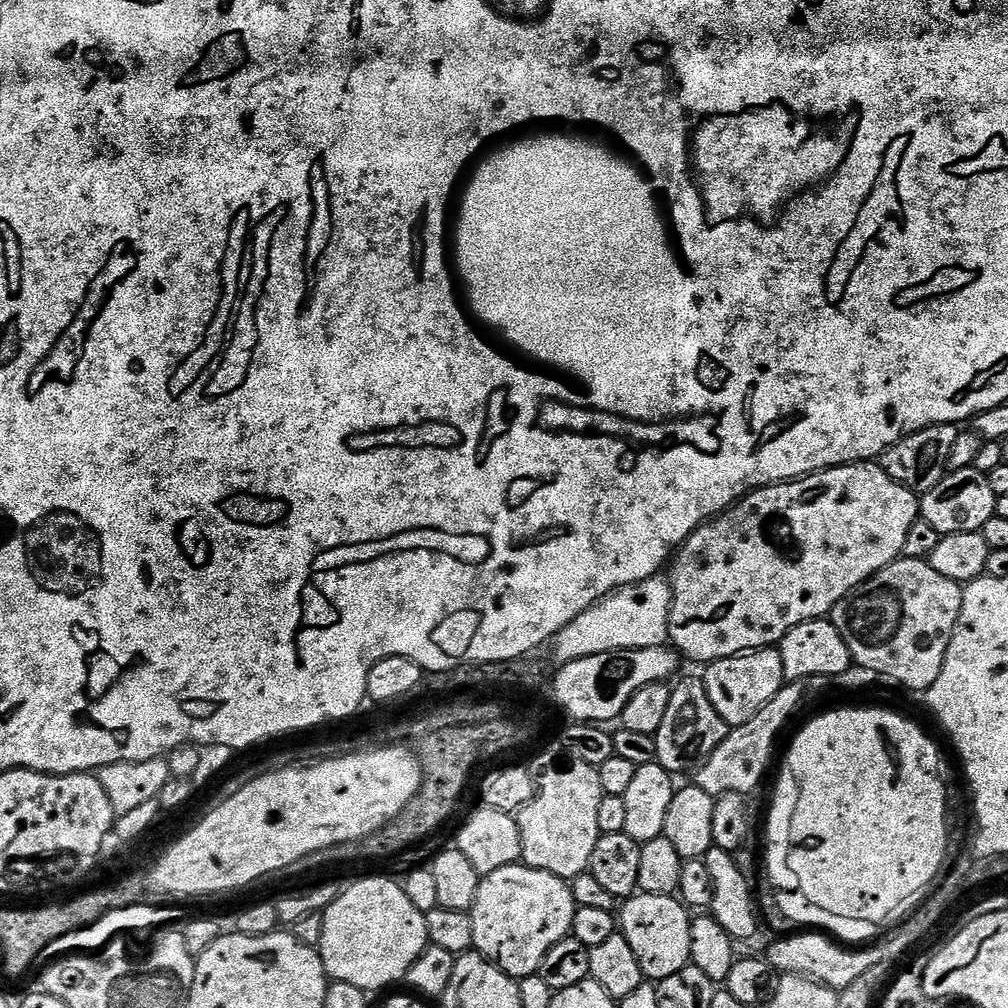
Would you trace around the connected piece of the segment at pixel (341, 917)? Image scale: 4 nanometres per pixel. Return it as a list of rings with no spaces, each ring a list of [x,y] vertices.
[[[368,876],[365,880],[356,880],[349,888],[345,887],[331,906],[323,913],[322,942],[318,949],[324,968],[333,981],[341,980],[350,986],[363,988],[369,994],[375,994],[379,988],[388,988],[391,984],[400,984],[404,975],[414,966],[414,962],[428,947],[428,931],[424,913],[406,898],[403,887],[384,876]]]

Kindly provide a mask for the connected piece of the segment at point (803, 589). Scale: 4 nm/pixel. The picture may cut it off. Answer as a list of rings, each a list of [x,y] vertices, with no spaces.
[[[861,462],[858,464],[843,464],[837,468],[825,468],[823,472],[814,472],[807,476],[801,476],[799,480],[786,480],[782,484],[768,484],[765,488],[757,488],[754,492],[749,492],[747,496],[736,501],[731,508],[723,511],[718,516],[713,516],[710,520],[705,520],[678,549],[678,555],[671,561],[670,569],[670,583],[672,586],[672,609],[670,610],[670,622],[668,623],[668,639],[671,647],[685,661],[693,660],[696,664],[707,666],[713,664],[716,660],[722,658],[730,658],[731,656],[738,656],[746,652],[754,652],[758,648],[771,648],[779,645],[780,641],[784,639],[784,635],[790,630],[794,630],[794,626],[798,626],[807,620],[823,620],[834,610],[834,606],[838,606],[838,602],[842,602],[842,598],[846,598],[846,594],[850,594],[859,584],[864,584],[874,574],[878,574],[878,570],[882,570],[886,566],[890,566],[895,560],[901,559],[904,554],[904,547],[906,546],[906,534],[910,530],[910,526],[914,526],[914,522],[920,516],[920,501],[917,493],[910,491],[906,486],[902,486],[898,482],[894,482],[894,478],[890,478],[890,474],[886,474],[886,470],[880,468],[879,463],[876,462]]]

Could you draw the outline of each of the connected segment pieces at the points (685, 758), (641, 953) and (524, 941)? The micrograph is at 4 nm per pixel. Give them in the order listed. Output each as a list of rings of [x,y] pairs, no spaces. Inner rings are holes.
[[[697,675],[679,680],[675,681],[670,706],[666,706],[662,726],[658,726],[655,735],[656,763],[673,774],[691,773],[699,768],[706,758],[710,758],[710,754],[714,754],[714,750],[718,750],[718,746],[722,746],[730,731],[730,725],[724,721],[722,714],[714,710],[714,702],[710,702],[710,694],[706,694],[703,679]]]
[[[637,891],[635,896],[627,897],[618,908],[618,930],[630,942],[642,966],[645,981],[659,982],[678,974],[678,970],[692,963],[690,954],[690,926],[692,916],[689,909],[675,895],[663,896]]]
[[[523,862],[502,866],[502,870],[494,870],[494,874],[483,877],[478,886],[470,913],[474,926],[472,947],[510,977],[535,976],[542,966],[542,958],[546,958],[546,950],[571,933],[576,910],[569,881],[537,868],[529,868]]]

